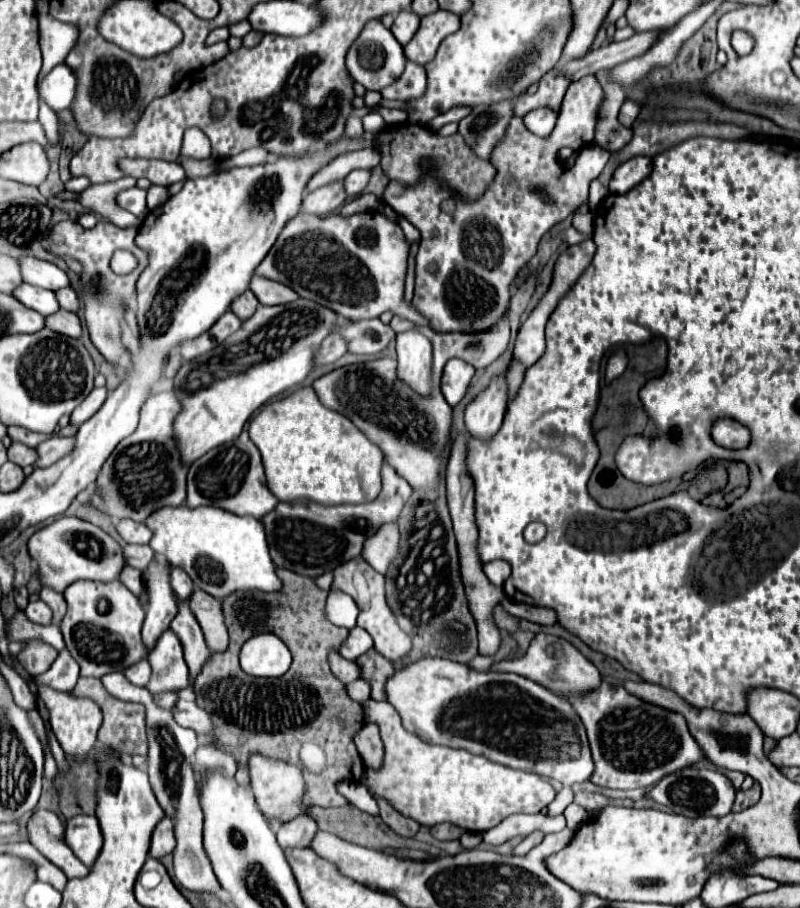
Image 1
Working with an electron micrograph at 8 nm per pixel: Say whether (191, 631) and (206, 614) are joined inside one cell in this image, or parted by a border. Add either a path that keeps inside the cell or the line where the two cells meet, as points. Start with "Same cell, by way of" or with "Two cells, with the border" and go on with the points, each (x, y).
Two cells, with the border (189, 601), (190, 609), (193, 611), (195, 618), (197, 618), (197, 622), (201, 625), (201, 630), (203, 630), (207, 646), (214, 653)

